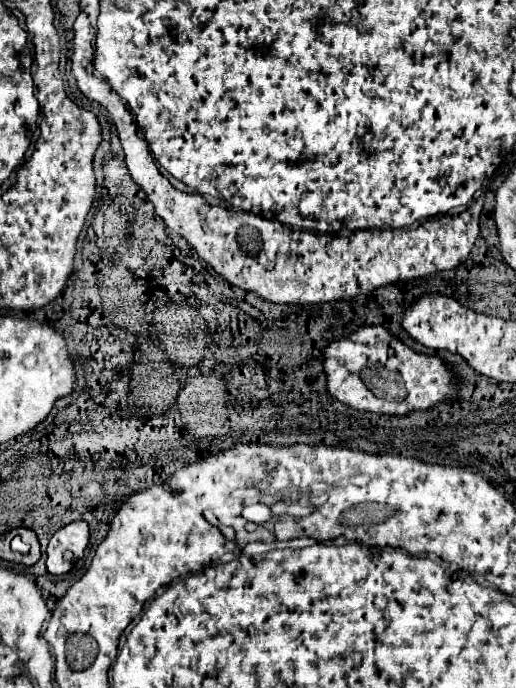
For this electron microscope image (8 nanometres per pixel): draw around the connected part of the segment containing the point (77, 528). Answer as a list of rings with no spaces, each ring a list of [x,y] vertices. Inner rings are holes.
[[[73,521],[59,529],[47,547],[47,571],[65,575],[73,569],[75,561],[83,557],[89,543],[89,527],[85,521]]]

